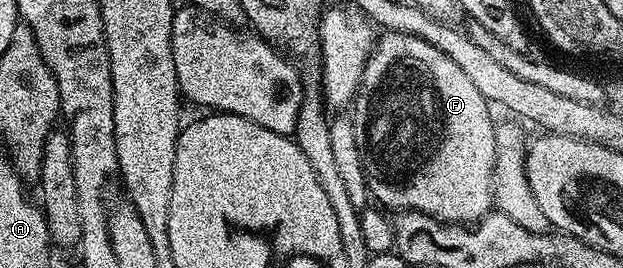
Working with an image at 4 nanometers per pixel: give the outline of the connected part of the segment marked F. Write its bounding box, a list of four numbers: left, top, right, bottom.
[353,33,496,225]

